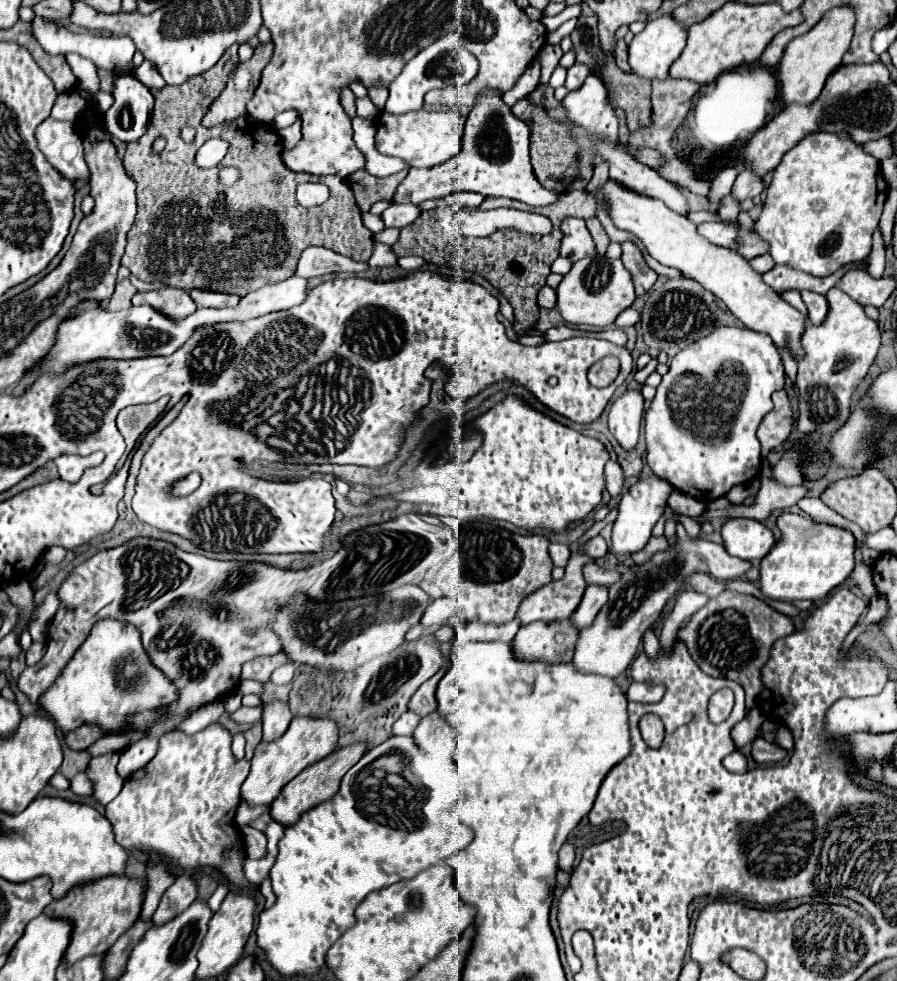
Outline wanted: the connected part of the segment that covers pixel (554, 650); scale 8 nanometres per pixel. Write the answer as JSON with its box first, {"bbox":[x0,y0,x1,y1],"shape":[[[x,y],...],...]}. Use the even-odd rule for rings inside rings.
{"bbox":[512,619,578,665],"shape":[[[568,619],[556,623],[530,623],[522,627],[514,641],[512,651],[520,661],[542,661],[546,665],[568,663],[576,647],[578,631]]]}

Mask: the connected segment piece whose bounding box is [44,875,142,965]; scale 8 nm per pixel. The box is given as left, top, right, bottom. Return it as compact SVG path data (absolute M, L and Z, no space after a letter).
M124 875L106 877L88 885L74 887L64 899L52 901L44 909L44 913L48 917L66 919L72 923L70 945L64 953L64 961L66 965L74 965L76 961L88 955L104 955L116 943L116 939L136 923L140 909L142 909L142 883L132 881Z

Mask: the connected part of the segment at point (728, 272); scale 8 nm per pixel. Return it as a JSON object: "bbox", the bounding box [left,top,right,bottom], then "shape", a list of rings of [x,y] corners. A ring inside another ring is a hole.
{"bbox":[590,179,806,357],"shape":[[[612,179],[596,187],[596,191],[590,191],[590,195],[594,199],[602,199],[608,207],[612,223],[622,231],[634,233],[656,261],[680,269],[688,279],[694,279],[704,289],[712,291],[744,323],[744,327],[758,333],[768,333],[776,347],[790,347],[794,357],[802,355],[800,337],[806,327],[804,315],[790,307],[778,293],[774,293],[772,287],[762,281],[762,275],[756,273],[742,255],[732,249],[712,245],[696,233],[696,225],[690,223],[688,217],[676,215],[658,199],[648,199],[648,195],[636,195],[634,191],[620,187],[620,183]]]}

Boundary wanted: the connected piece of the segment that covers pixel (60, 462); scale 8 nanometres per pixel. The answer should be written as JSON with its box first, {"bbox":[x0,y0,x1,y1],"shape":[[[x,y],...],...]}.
{"bbox":[54,452,105,481],"shape":[[[95,452],[95,455],[87,457],[80,457],[80,455],[60,455],[54,459],[56,467],[58,467],[58,473],[64,481],[78,481],[84,473],[86,467],[92,467],[99,465],[104,460],[105,454],[103,452]]]}

